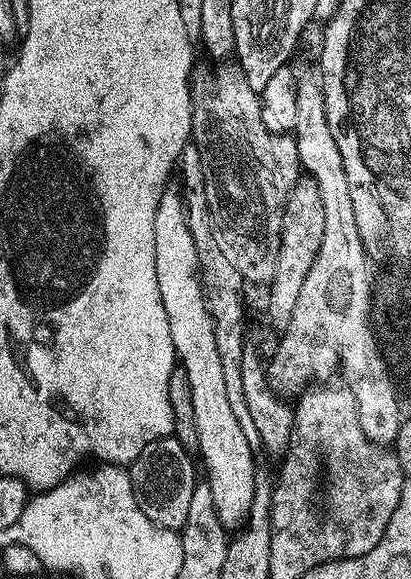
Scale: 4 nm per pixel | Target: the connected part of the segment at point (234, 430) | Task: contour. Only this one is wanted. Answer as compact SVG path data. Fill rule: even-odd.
M168 185L159 192L157 213L153 217L153 245L155 246L155 264L157 265L157 289L161 289L161 305L165 305L165 317L169 317L169 333L173 337L175 357L178 366L185 369L189 376L189 393L193 393L193 421L197 425L197 448L201 467L207 470L205 481L213 492L213 505L217 505L217 517L221 517L221 525L228 529L238 528L246 522L255 492L253 448L245 439L244 430L238 425L236 415L228 402L225 390L224 372L221 369L221 357L217 353L217 337L213 329L213 321L209 309L205 305L203 283L199 279L197 265L197 248L193 245L193 233L189 233L187 210L183 204L180 188Z

